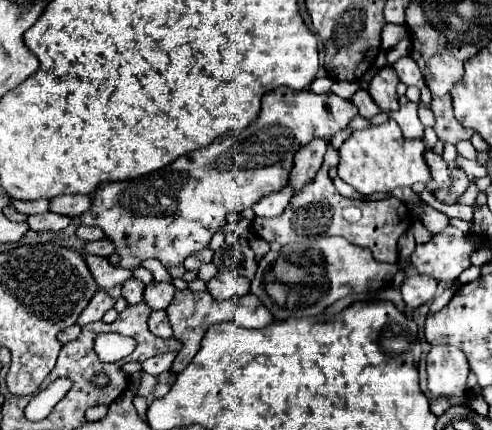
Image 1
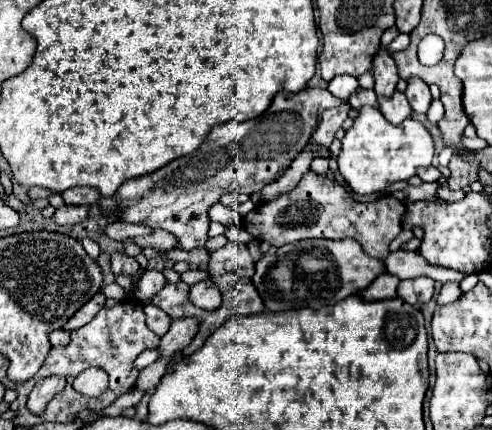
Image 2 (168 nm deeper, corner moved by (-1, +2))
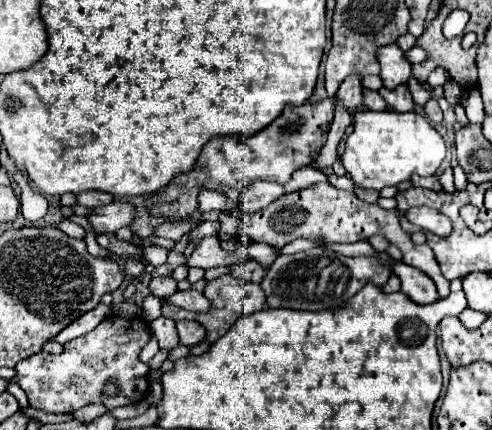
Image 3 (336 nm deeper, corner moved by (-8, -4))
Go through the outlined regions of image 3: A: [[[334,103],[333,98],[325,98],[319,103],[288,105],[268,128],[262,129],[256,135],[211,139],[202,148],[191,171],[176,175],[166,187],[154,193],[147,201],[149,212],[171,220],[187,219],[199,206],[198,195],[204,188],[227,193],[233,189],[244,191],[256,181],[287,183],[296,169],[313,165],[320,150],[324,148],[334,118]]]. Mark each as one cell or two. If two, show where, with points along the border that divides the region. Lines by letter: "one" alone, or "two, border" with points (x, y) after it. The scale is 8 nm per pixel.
A: one

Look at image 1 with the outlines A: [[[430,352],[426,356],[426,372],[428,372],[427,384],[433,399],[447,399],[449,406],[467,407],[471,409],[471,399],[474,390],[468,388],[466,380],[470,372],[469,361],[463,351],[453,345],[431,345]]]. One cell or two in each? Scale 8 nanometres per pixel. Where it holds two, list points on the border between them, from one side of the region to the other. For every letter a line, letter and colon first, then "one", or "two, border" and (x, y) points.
A: one

